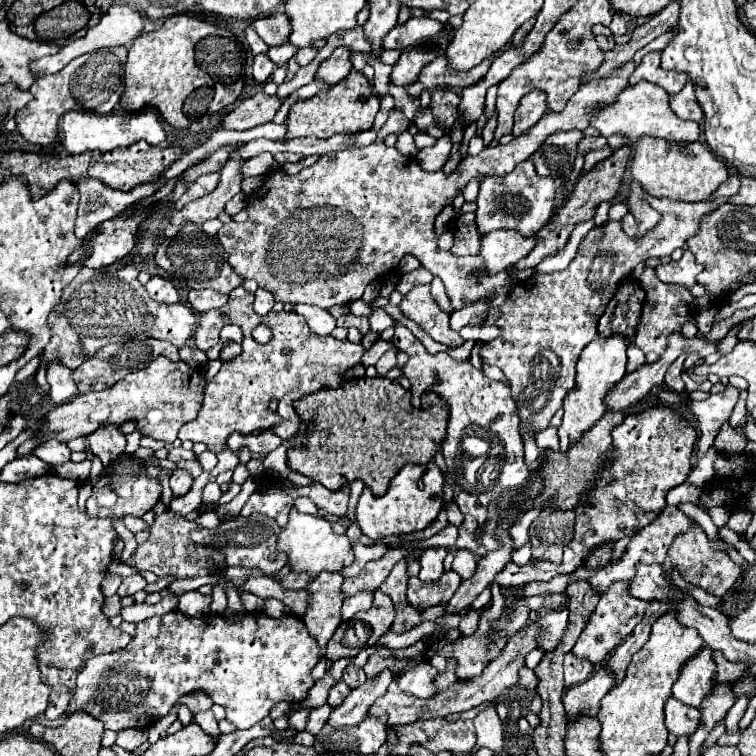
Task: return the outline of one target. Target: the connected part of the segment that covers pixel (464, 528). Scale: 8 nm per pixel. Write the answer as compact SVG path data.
M465 516L463 524L459 526L459 538L457 538L457 548L467 548L471 550L473 554L477 554L479 557L483 557L487 554L485 546L479 546L475 542L475 528L477 528L477 520L473 520L473 516Z

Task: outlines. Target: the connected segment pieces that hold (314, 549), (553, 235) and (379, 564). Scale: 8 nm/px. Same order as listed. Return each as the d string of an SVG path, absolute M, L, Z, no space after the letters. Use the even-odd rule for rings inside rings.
M293 506L289 512L287 528L279 534L279 552L287 554L287 566L295 574L309 574L315 578L319 572L341 572L345 566L353 562L353 550L345 536L335 536L329 522L323 518L315 518L309 514L297 512Z
M621 146L617 150L613 150L613 154L609 158L605 158L603 162L599 162L593 170L585 172L577 184L575 184L575 190L571 192L571 198L551 216L549 220L549 230L551 232L537 232L535 234L535 246L533 250L521 258L517 264L513 264L511 268L507 268L507 272L519 272L519 270L525 270L525 268L535 268L545 256L549 254L555 254L559 248L565 246L569 234L573 232L573 228L579 224L579 222L585 222L585 220L591 220L593 214L595 214L595 206L601 202L601 200L613 200L617 196L617 190L619 190L619 182L621 182L621 176L625 172L625 166L627 166L627 160L631 156L631 146Z
M401 546L401 548L391 548L383 558L375 560L375 562L369 562L357 576L353 578L345 578L343 580L343 586L341 586L341 592L345 596L355 596L357 592L361 590L367 590L367 592L373 592L373 588L379 588L381 580L385 580L391 572L391 568L395 566L395 562L403 560L405 552L411 550L415 546Z

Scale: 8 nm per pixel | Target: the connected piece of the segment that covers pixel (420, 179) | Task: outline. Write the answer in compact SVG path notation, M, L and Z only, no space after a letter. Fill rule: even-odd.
M627 62L619 72L615 72L613 76L607 76L605 80L591 80L589 84L585 84L585 86L581 86L571 98L569 98L569 104L565 106L565 110L561 110L561 112L547 112L533 128L529 128L529 132L525 132L525 136L517 136L517 138L513 138L509 144L497 144L497 146L489 146L489 148L483 148L483 152L479 154L479 156L467 156L461 164L459 164L459 170L461 170L461 176L457 176L457 172L455 174L451 174L449 178L443 174L443 170L439 170L439 172L433 172L433 174L429 174L429 172L421 172L421 168L419 168L419 164L413 160L413 158L409 158L409 156L403 156L403 154L399 154L397 152L397 148L389 148L389 146L385 146L383 144L383 140L381 138L377 138L373 144L369 144L369 146L365 146L365 148L359 148L359 150L341 150L341 152L333 152L333 154L323 154L323 156L319 156L319 160L315 162L315 164L311 164L311 168L303 168L301 172L297 172L297 174L293 174L293 176L285 176L285 174L281 174L281 172L271 172L271 174L267 174L265 176L265 182L263 182L263 186L249 198L249 202L247 202L247 210L249 210L249 220L247 222L243 222L243 224L237 224L237 222L231 222L231 224L225 224L219 232L217 232L217 238L219 238L219 242L221 242L221 246L225 248L225 252L229 254L229 264L231 264L231 268L233 268L233 272L237 272L241 278L253 278L261 288L265 288L265 290L269 290L269 292L273 292L273 296L275 296L275 300L277 302L283 302L283 304L291 304L291 306L295 306L295 304L315 304L315 306L321 306L321 308L331 308L333 304L347 304L347 302L355 302L355 300L359 300L361 296L363 296L363 290L365 290L365 286L371 282L371 280L381 280L381 278L385 278L391 270L395 270L397 268L397 264L401 262L401 258L403 256L407 256L407 254L415 254L417 256L417 260L421 260L421 264L423 264L423 268L427 268L433 276L437 276L437 278L441 278L443 280L443 284L445 284L445 290L447 290L447 296L451 298L451 304L453 304L453 308L455 310L459 310L459 308L463 308L463 306L467 306L467 304L471 304L471 302L475 302L475 300L479 300L479 298L487 298L489 294L491 296L497 296L499 292L503 292L513 280L511 280L511 276L503 270L503 272L499 272L499 274L495 274L495 276L485 276L485 274L481 274L481 272L477 272L477 268L481 266L481 260L477 258L477 256L463 256L463 258L459 258L459 256L453 256L451 252L445 252L445 250L439 250L439 246L437 246L437 234L435 234L435 228L433 228L433 220L435 220L435 216L441 212L441 208L445 206L445 204L449 204L453 198L455 198L455 194L459 192L459 190L463 190L463 186L473 178L473 176L491 176L491 174L507 174L507 172L511 172L519 162L523 162L523 160L529 160L531 158L531 154L541 146L541 142L549 136L549 134L553 134L553 132L557 132L557 130L573 130L573 128L577 128L577 130L585 130L587 126L589 126L589 108L599 108L601 104L609 104L609 102L613 102L615 100L615 96L617 96L617 92L621 92L627 84L629 84L629 76L631 76L631 72L635 70L635 64L633 62Z

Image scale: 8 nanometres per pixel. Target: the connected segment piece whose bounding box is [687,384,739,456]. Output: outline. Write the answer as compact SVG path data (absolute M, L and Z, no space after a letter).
M727 384L721 394L709 396L703 402L687 404L689 410L693 410L693 414L697 418L697 430L699 430L697 452L699 452L699 456L703 456L713 446L713 440L715 440L721 424L725 420L729 420L737 400L739 400L739 390L733 388L731 384Z

